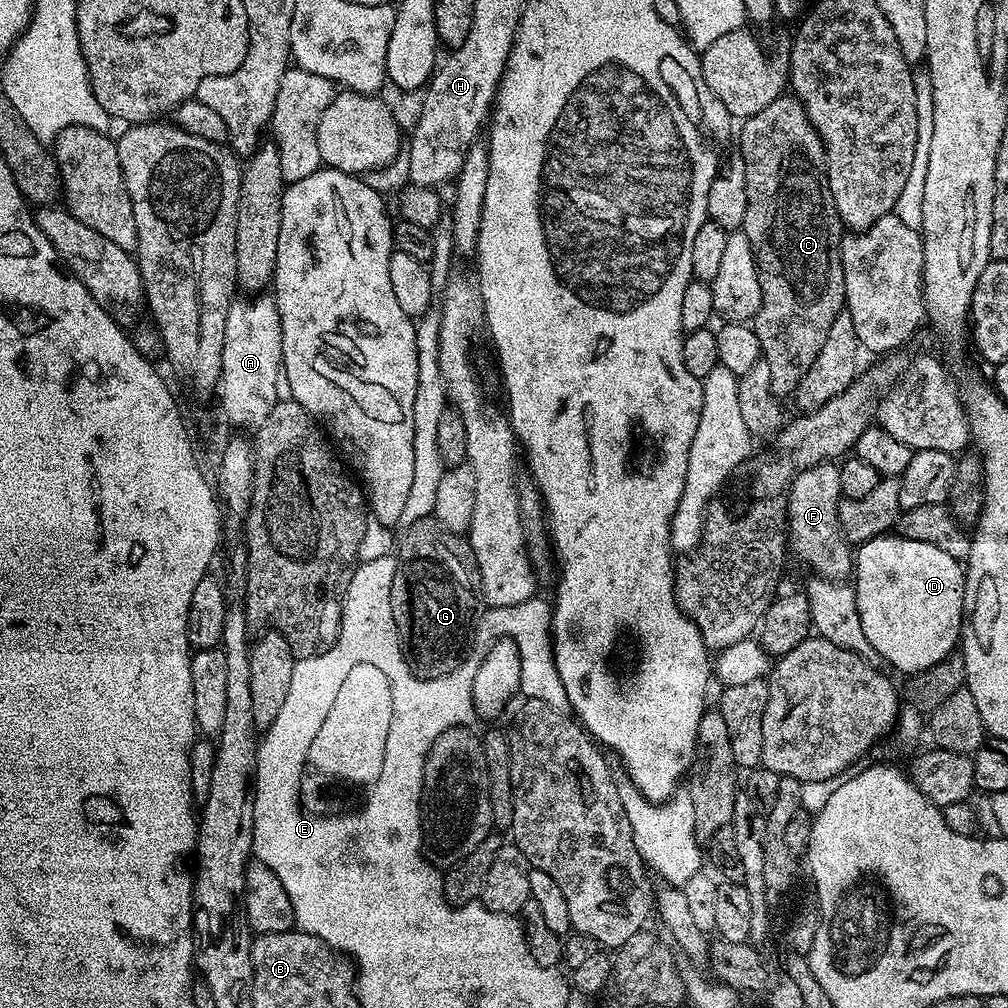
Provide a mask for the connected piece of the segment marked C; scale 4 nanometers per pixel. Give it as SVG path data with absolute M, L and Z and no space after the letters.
M791 94L780 96L766 110L758 110L738 128L738 154L746 162L746 218L742 231L752 247L758 270L762 302L754 317L762 363L770 366L772 395L791 397L806 370L814 366L818 350L826 343L826 334L834 318L845 311L844 279L840 241L842 225L828 185L828 167L824 141L814 130L803 104Z

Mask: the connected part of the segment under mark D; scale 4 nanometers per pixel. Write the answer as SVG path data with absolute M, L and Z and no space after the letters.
M895 534L875 536L859 545L854 552L856 605L858 618L862 618L862 634L866 634L866 642L870 642L873 653L903 674L918 674L934 666L934 662L942 662L953 655L962 640L965 571L965 565L950 558L946 550Z

